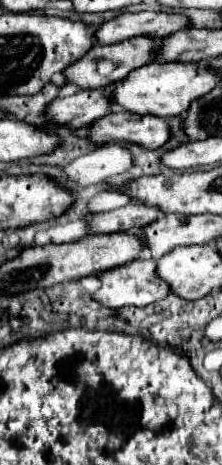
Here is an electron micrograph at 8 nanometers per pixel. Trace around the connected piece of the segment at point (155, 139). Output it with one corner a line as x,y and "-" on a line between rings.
114,110
112,114
96,120
90,128
92,142
130,142
146,148
160,148
172,138
164,118
138,116
128,110

